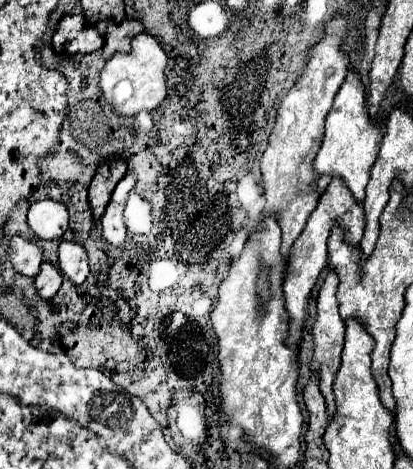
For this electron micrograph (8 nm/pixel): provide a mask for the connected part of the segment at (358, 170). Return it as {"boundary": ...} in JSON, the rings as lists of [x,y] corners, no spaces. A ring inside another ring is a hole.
{"boundary":[[[349,71],[345,83],[341,85],[333,109],[327,115],[327,123],[325,123],[325,137],[323,137],[323,145],[313,161],[313,167],[317,171],[317,187],[319,193],[325,191],[325,187],[331,183],[333,175],[339,175],[349,191],[353,193],[353,197],[363,203],[365,199],[365,185],[371,179],[371,167],[379,155],[379,147],[381,147],[381,139],[383,139],[385,127],[381,125],[381,121],[371,119],[367,105],[365,105],[365,89],[361,83],[359,73]]]}

